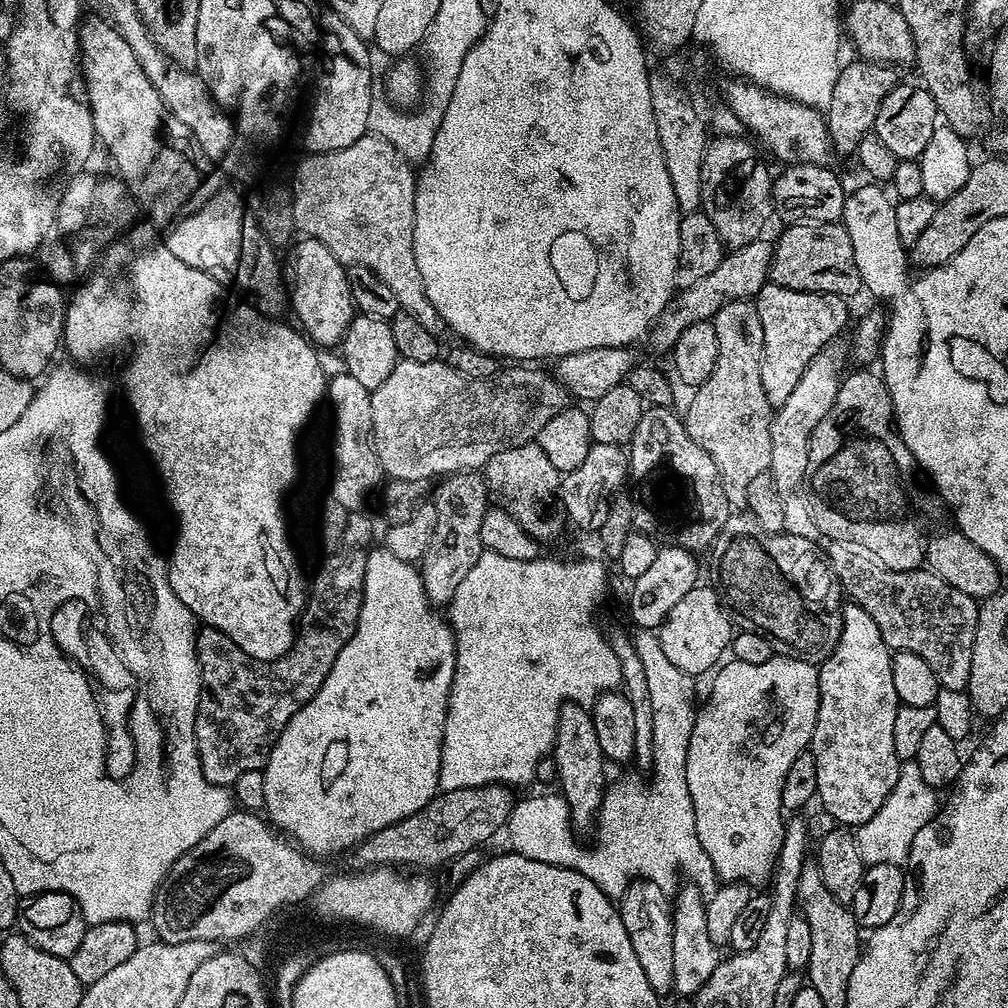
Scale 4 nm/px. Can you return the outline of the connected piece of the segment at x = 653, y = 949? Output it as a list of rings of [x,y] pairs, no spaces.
[[[633,879],[619,897],[618,907],[622,926],[626,926],[626,935],[630,937],[630,946],[634,946],[634,954],[638,963],[646,973],[646,982],[658,994],[671,993],[674,982],[674,926],[672,925],[672,909],[670,896],[667,896],[665,885],[655,884],[653,880]]]

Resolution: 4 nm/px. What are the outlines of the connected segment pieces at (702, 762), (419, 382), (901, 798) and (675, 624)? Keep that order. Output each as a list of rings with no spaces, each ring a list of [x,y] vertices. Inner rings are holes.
[[[773,654],[766,662],[758,662],[757,664],[742,662],[735,658],[729,659],[729,661],[728,665],[725,663],[715,673],[717,676],[712,680],[708,701],[705,704],[703,701],[696,713],[694,730],[690,734],[690,746],[686,750],[686,786],[690,790],[690,802],[694,802],[698,842],[702,842],[702,850],[706,850],[706,855],[709,856],[717,877],[724,882],[739,882],[749,886],[767,885],[772,879],[772,872],[776,869],[778,850],[782,846],[782,837],[784,837],[786,813],[782,806],[782,782],[786,782],[786,770],[790,770],[794,758],[798,758],[798,754],[802,754],[812,743],[814,726],[818,718],[818,706],[820,705],[820,673],[815,663],[797,660],[795,656]]]
[[[403,358],[396,361],[394,370],[390,370],[390,374],[386,377],[386,382],[382,382],[382,386],[371,389],[372,397],[370,398],[370,414],[372,415],[372,431],[370,433],[370,444],[376,453],[376,459],[380,462],[381,473],[385,477],[393,480],[414,480],[428,482],[431,476],[435,478],[443,478],[451,476],[454,472],[467,472],[469,470],[483,469],[488,460],[494,454],[498,454],[502,450],[510,450],[514,446],[522,446],[523,444],[531,444],[539,437],[542,426],[546,426],[546,422],[550,422],[550,418],[554,418],[554,414],[558,414],[569,403],[570,397],[555,379],[550,378],[544,372],[539,372],[536,366],[508,366],[505,372],[500,372],[497,376],[492,376],[489,380],[471,380],[468,376],[463,376],[460,372],[455,372],[450,365],[444,364],[443,359],[434,362],[410,362]]]
[[[915,762],[901,763],[898,782],[894,782],[894,790],[890,790],[878,814],[874,814],[874,818],[870,818],[855,829],[858,854],[862,854],[864,865],[903,865],[907,861],[918,830],[922,830],[922,826],[929,824],[936,816],[938,811],[936,796],[938,796],[937,789],[926,784]]]
[[[692,588],[690,594],[686,594],[686,598],[682,598],[682,602],[674,606],[674,610],[670,610],[658,629],[666,658],[670,658],[670,662],[674,662],[678,670],[693,678],[700,678],[707,668],[715,669],[721,663],[720,655],[729,651],[734,635],[734,627],[732,628],[727,614],[724,613],[725,605],[722,603],[721,593],[713,588]]]

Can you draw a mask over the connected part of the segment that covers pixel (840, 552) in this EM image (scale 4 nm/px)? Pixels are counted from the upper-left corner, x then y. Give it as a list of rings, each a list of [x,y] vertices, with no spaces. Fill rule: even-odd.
[[[833,540],[827,546],[829,548],[826,560],[831,567],[832,575],[840,581],[847,599],[862,606],[862,610],[866,610],[866,614],[877,623],[888,648],[894,652],[918,654],[933,670],[941,687],[965,691],[969,682],[970,662],[973,661],[973,640],[976,637],[979,612],[977,599],[952,588],[931,570],[899,572],[884,568],[873,558],[870,550],[866,550],[866,546],[858,546],[858,542]]]

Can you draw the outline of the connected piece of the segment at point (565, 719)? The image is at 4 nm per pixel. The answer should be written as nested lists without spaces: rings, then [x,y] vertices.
[[[569,702],[561,708],[550,756],[556,759],[556,776],[560,779],[558,792],[568,804],[573,829],[580,834],[591,833],[596,826],[596,813],[604,801],[606,761],[602,746],[598,746],[598,734],[594,734],[592,712],[585,705]]]

